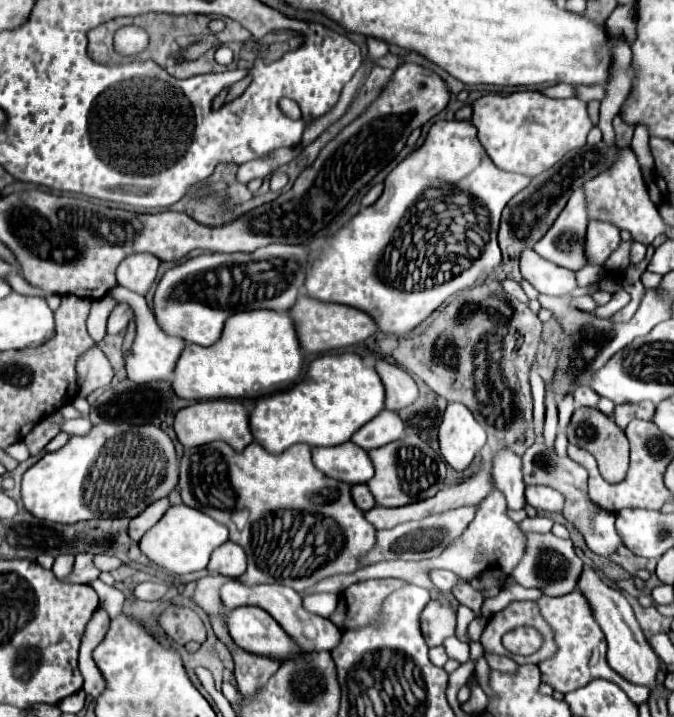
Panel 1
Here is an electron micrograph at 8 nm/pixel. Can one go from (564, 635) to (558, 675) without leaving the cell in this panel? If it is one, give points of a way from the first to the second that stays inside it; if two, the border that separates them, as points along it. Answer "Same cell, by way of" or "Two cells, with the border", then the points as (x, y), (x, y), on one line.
Same cell, by way of (565, 655)

